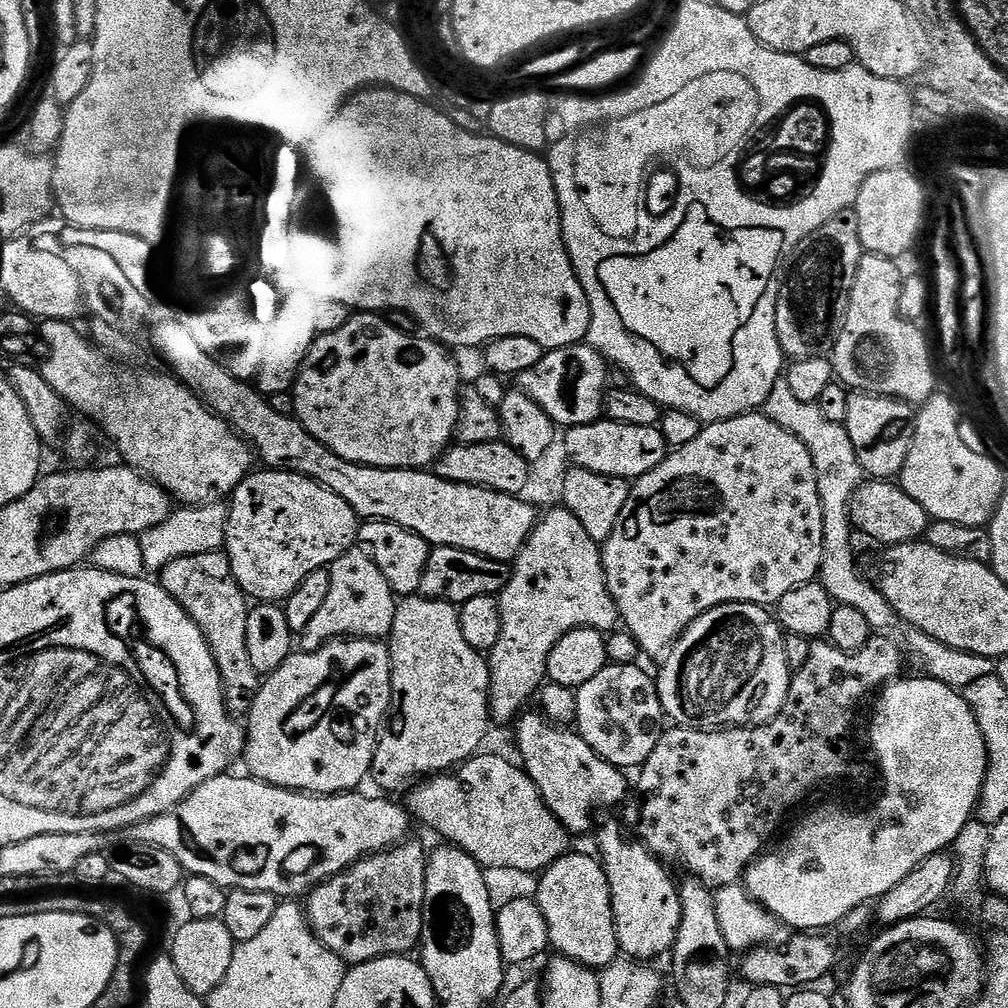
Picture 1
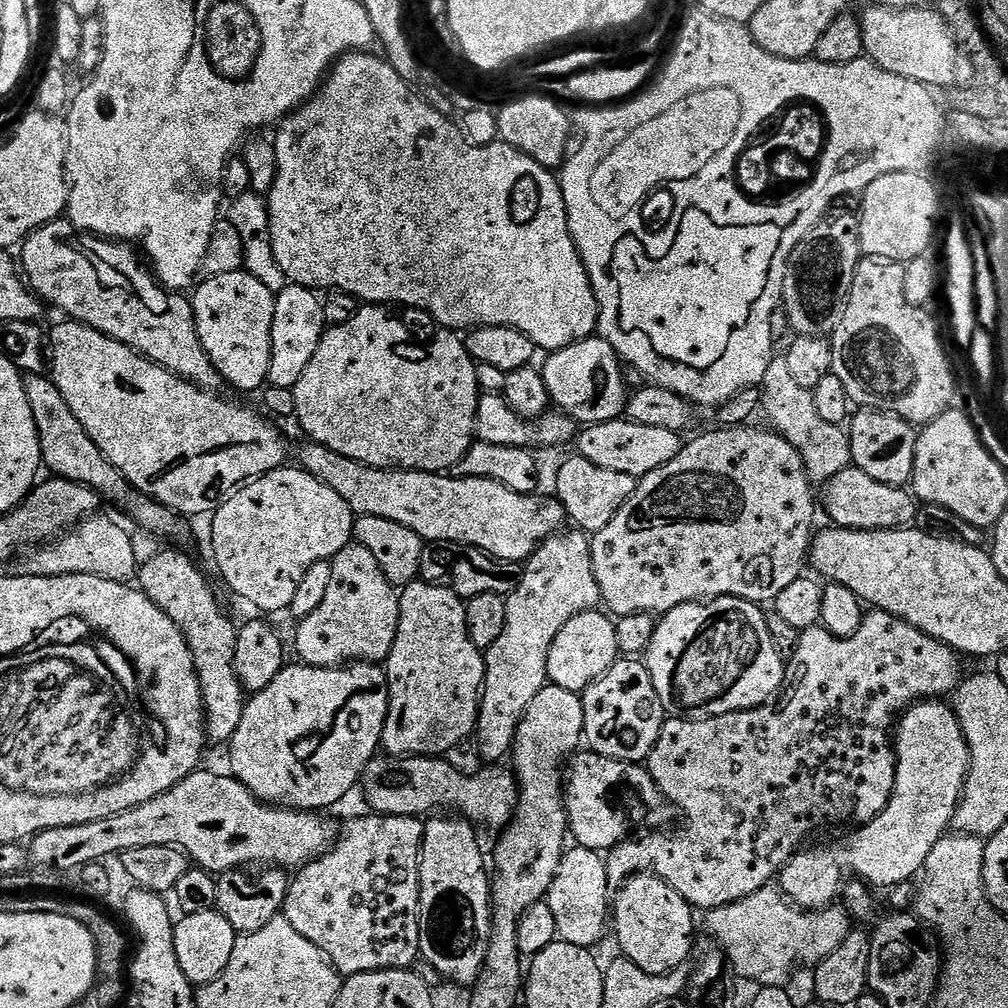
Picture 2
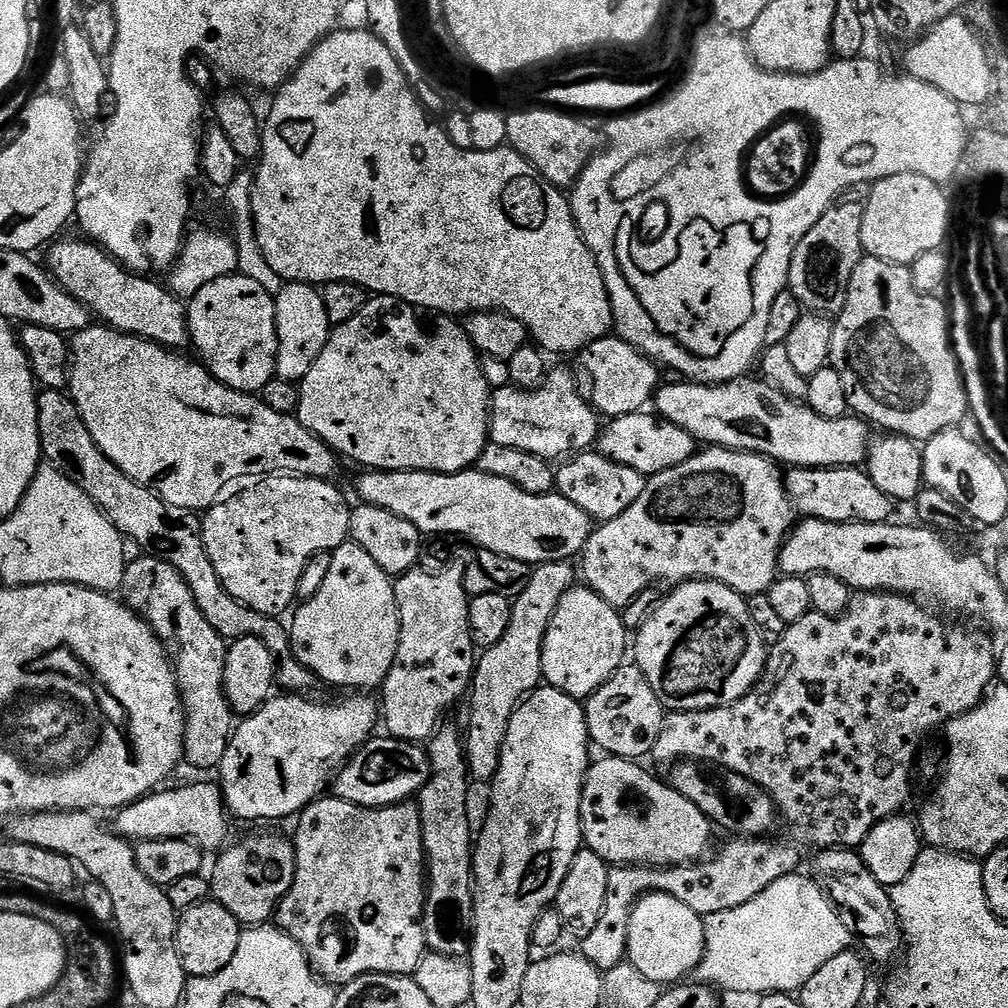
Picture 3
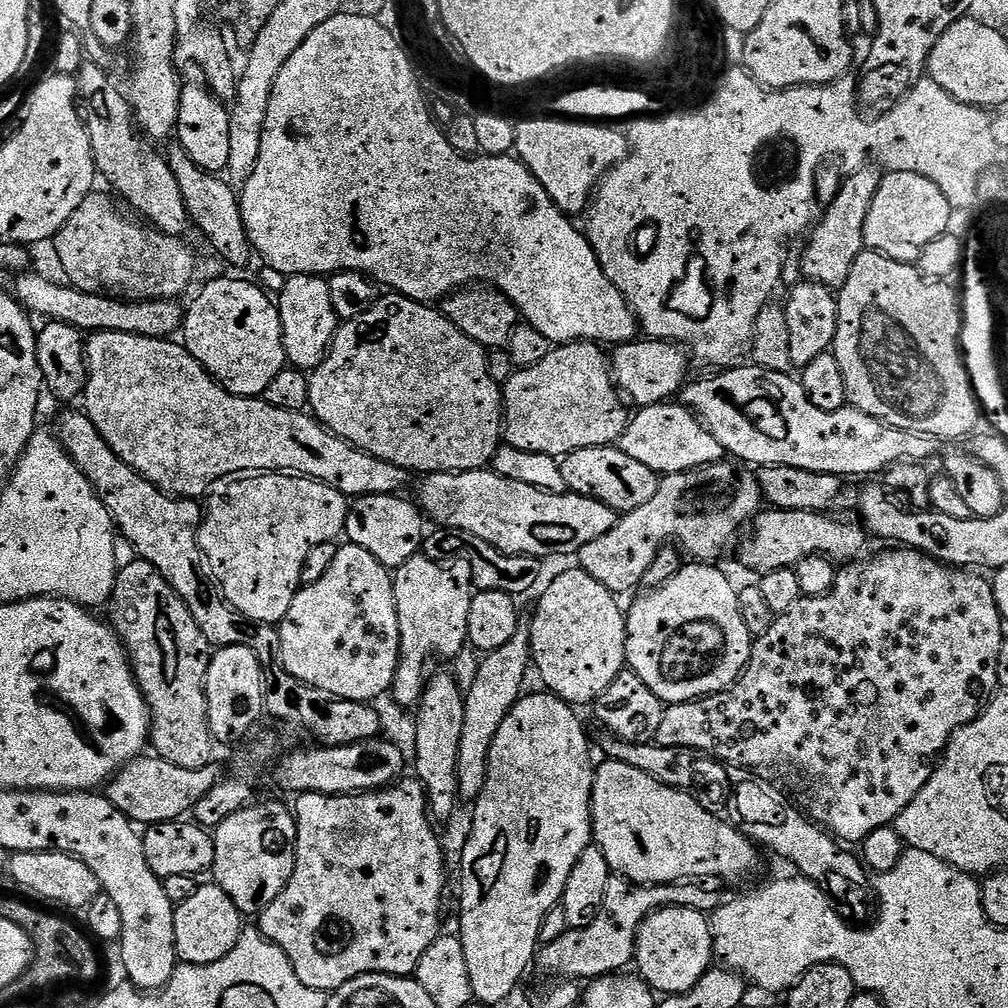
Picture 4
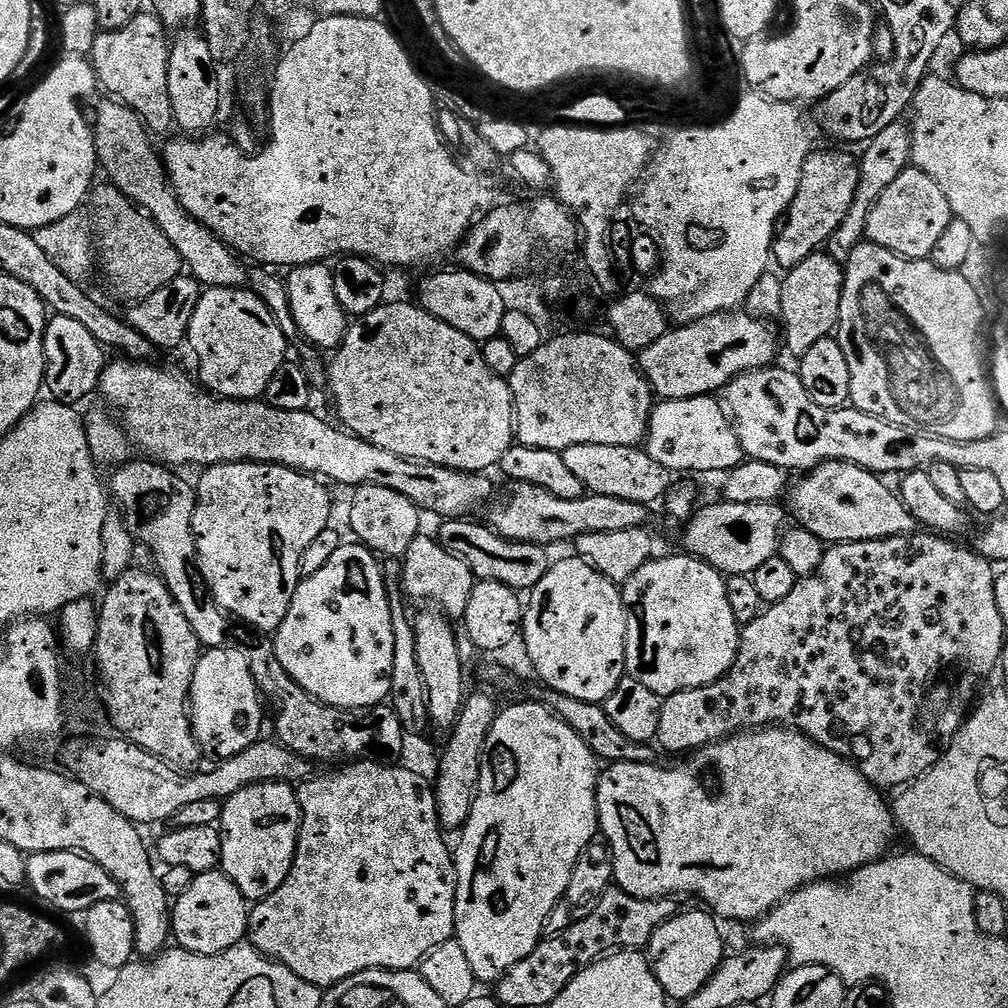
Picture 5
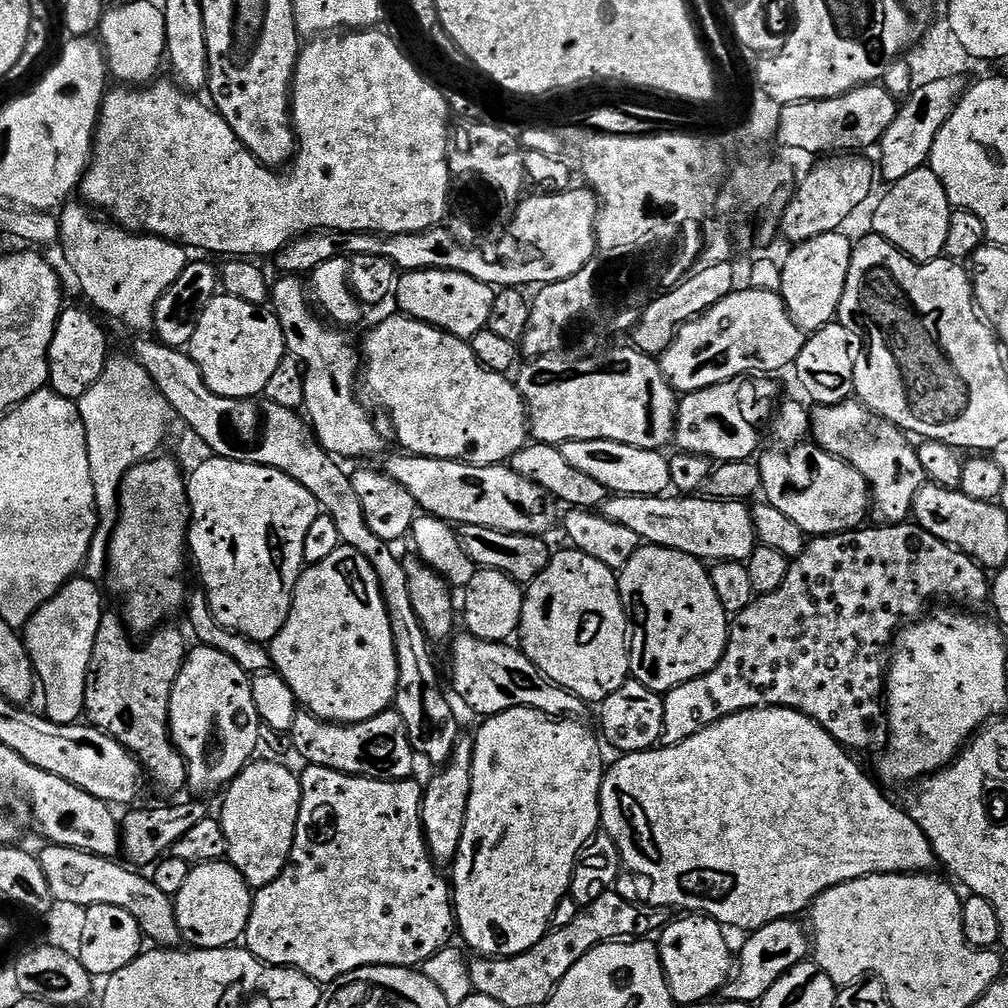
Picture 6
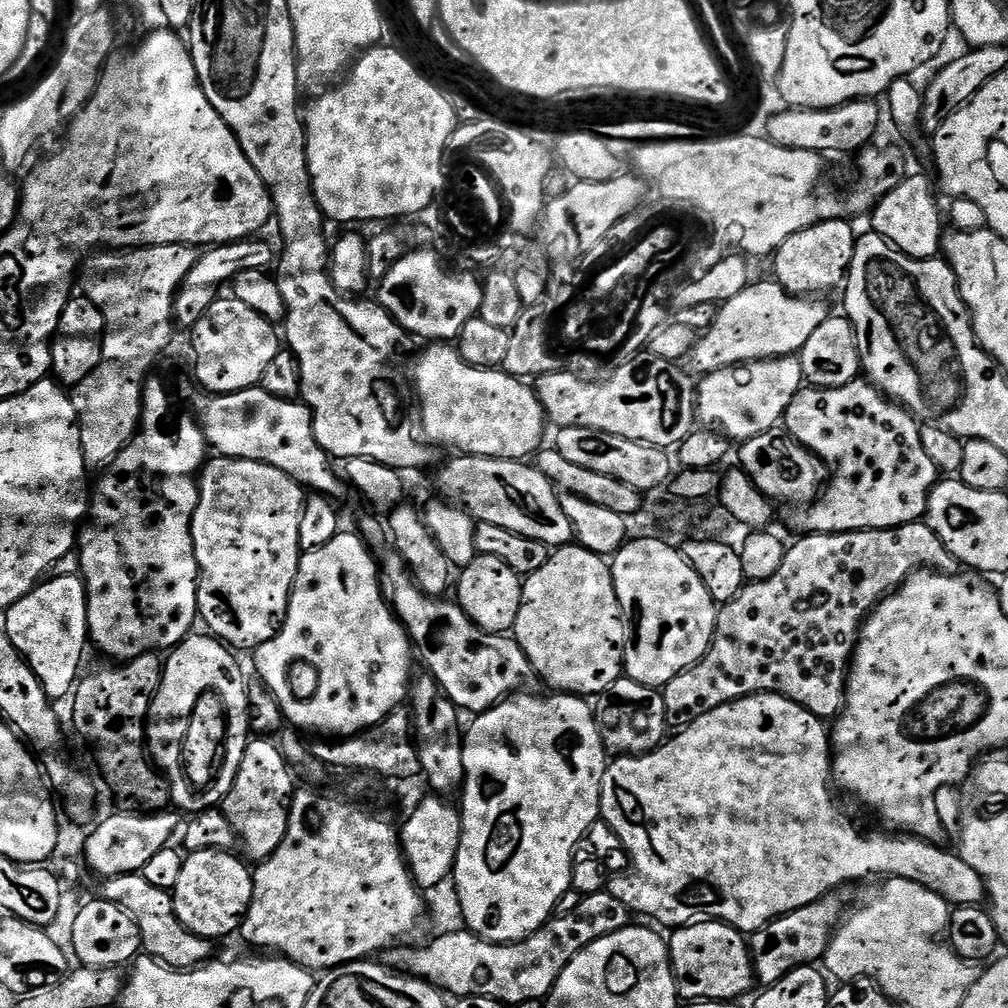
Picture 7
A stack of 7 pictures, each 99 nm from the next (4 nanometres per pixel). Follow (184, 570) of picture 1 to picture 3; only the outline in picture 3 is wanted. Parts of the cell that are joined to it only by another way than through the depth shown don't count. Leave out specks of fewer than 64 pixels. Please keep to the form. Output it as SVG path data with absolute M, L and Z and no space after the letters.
M141 554L136 560L127 561L122 600L152 627L156 637L167 648L172 666L176 669L176 681L180 687L180 698L184 701L186 713L184 760L192 763L196 768L217 767L216 769L219 769L225 763L226 746L234 731L234 711L230 701L227 700L223 682L229 641L220 636L218 630L214 630L214 626L206 622L206 618L202 618L202 610L198 610L198 602L194 602L194 594L182 578L182 574L178 574L175 566L159 555Z

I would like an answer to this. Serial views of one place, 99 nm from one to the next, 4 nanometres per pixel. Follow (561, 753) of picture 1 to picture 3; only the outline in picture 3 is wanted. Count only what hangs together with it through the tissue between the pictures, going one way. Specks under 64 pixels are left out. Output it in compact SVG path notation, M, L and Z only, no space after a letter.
M605 755L604 760L600 760L589 767L586 778L584 779L584 789L582 790L582 830L584 831L584 844L591 852L596 852L598 858L602 858L610 866L618 864L646 864L649 866L675 866L678 864L695 864L705 855L704 852L708 848L708 843L712 840L712 831L714 825L708 819L706 814L702 814L702 810L698 810L698 806L694 806L694 802L690 802L682 794L678 794L675 790L668 787L663 779L655 780L646 769L643 763L635 760L624 760L620 756Z

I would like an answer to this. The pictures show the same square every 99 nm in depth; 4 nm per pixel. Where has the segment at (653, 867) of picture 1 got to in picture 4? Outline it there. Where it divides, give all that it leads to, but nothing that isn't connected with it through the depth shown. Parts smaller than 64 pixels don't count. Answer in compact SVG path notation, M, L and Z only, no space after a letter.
M662 908L644 919L636 939L634 968L653 992L664 996L689 992L713 964L712 925L705 913L693 908Z

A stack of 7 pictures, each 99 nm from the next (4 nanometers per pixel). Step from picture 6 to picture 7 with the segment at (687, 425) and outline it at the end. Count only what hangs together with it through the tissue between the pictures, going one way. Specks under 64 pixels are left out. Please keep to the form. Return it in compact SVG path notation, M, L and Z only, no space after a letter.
M796 356L755 360L735 368L723 368L721 372L709 373L701 380L704 381L699 381L696 397L699 423L704 426L717 424L712 426L733 442L743 442L773 431L783 421L790 402L802 391L805 383L802 366Z

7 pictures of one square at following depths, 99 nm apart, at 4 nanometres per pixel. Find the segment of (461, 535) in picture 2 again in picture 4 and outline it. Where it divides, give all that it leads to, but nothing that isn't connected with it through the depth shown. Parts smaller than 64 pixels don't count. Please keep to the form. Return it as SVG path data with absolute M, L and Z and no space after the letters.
M477 470L475 472L434 472L423 477L420 484L419 507L433 525L451 529L452 532L468 532L477 540L494 546L506 555L516 556L572 556L575 557L594 538L610 534L614 530L618 513L610 510L594 498L578 496L575 492L550 494L526 482L498 475L494 470Z

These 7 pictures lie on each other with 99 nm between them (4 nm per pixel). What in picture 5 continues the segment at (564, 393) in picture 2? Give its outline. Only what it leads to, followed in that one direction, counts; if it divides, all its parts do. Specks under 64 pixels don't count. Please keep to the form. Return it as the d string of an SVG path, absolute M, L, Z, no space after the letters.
M743 310L719 312L701 320L673 327L658 342L638 354L638 363L653 393L661 401L689 400L695 396L712 396L726 387L733 376L767 368L776 356L778 336L765 321Z

